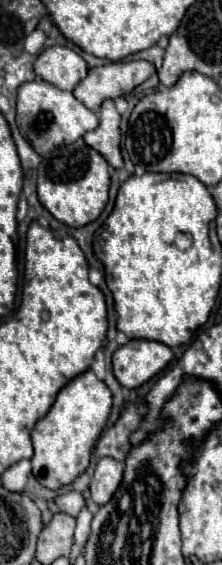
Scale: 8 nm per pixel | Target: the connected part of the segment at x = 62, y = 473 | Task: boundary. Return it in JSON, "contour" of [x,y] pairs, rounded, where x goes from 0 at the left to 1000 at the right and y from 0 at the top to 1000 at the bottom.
{"contour":[[[410,653],[338,667],[266,692],[239,720],[194,742],[167,745],[140,766],[158,795],[158,805],[140,809],[140,827],[149,841],[194,862],[257,869],[329,855],[401,827],[410,795],[491,742],[491,727],[500,692],[464,674],[428,667]]]}

